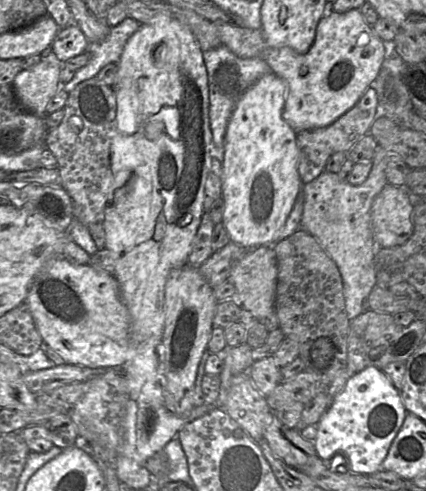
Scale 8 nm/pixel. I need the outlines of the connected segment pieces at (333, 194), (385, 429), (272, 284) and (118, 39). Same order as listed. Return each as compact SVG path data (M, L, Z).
M378 147L378 149L375 153L375 156L372 159L372 169L370 171L370 174L367 177L366 181L359 186L353 186L349 183L349 181L342 180L338 176L338 173L337 174L331 173L331 172L328 172L325 170L323 172L321 172L321 174L318 177L316 177L313 181L303 185L302 195L303 195L303 207L304 207L304 209L303 209L302 219L301 219L301 230L304 230L307 233L309 233L310 235L312 235L317 240L317 242L319 243L321 248L328 254L328 256L336 264L336 266L339 270L339 273L341 275L342 282L343 282L343 294L344 294L344 299L345 299L345 308L346 308L346 312L347 312L347 316L348 316L349 320L357 317L361 313L363 313L362 303L364 300L367 300L367 302L368 302L368 296L369 296L370 292L377 285L377 280L376 280L376 276L375 276L375 269L374 269L374 256L375 256L376 249L378 247L376 246L374 236L373 236L370 212L371 212L371 207L372 207L372 204L373 204L375 197L388 184L385 170L386 170L386 166L388 164L388 158L389 158L390 154L396 154L396 153L389 153L387 150L385 150L381 147Z
M367 367L348 379L317 423L314 440L316 454L326 464L333 456L341 454L346 460L345 468L348 471L370 475L382 468L406 414L401 393L387 375L377 367Z
M262 245L248 249L234 265L228 281L234 285L237 300L242 308L250 311L259 321L263 321L272 312L275 312L277 258L273 245Z
M127 17L118 25L110 27L105 39L90 46L89 50L92 55L89 62L78 69L74 77L63 84L61 88L70 93L81 82L95 77L105 65L119 62L128 39L139 27L140 24L131 17Z

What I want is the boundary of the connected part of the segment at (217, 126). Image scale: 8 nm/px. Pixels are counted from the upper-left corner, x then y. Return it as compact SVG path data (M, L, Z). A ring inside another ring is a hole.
M225 45L203 52L208 75L209 122L213 145L224 153L225 135L230 117L243 93L262 76L271 73L271 68L261 58L241 58Z

